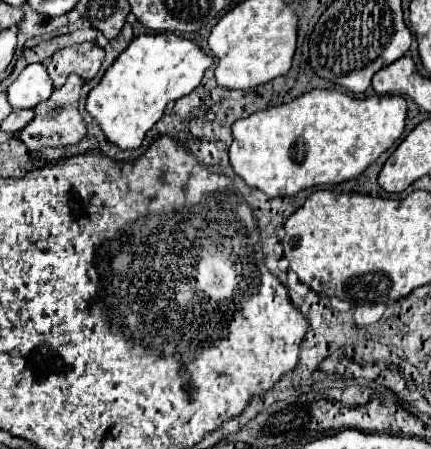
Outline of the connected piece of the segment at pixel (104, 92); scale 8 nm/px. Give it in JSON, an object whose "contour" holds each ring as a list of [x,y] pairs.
{"contour":[[[174,33],[138,35],[90,91],[86,111],[100,123],[108,141],[120,149],[136,149],[164,115],[168,103],[192,93],[212,63],[214,59],[190,39]]]}

